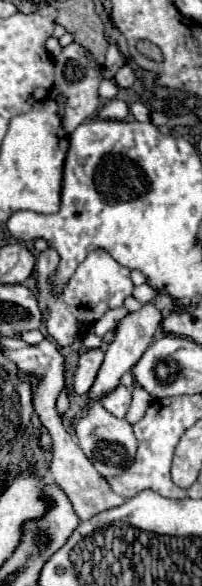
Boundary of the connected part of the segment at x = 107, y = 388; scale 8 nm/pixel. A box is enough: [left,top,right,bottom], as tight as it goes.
[87,303,163,403]

